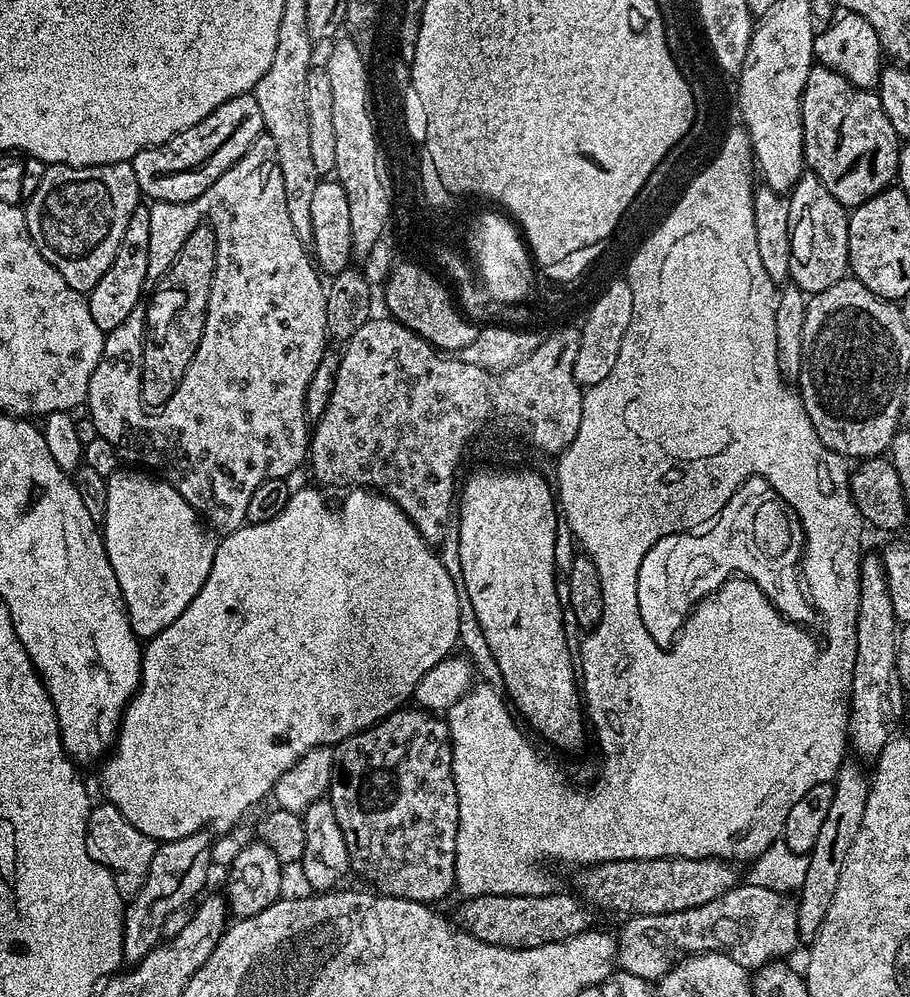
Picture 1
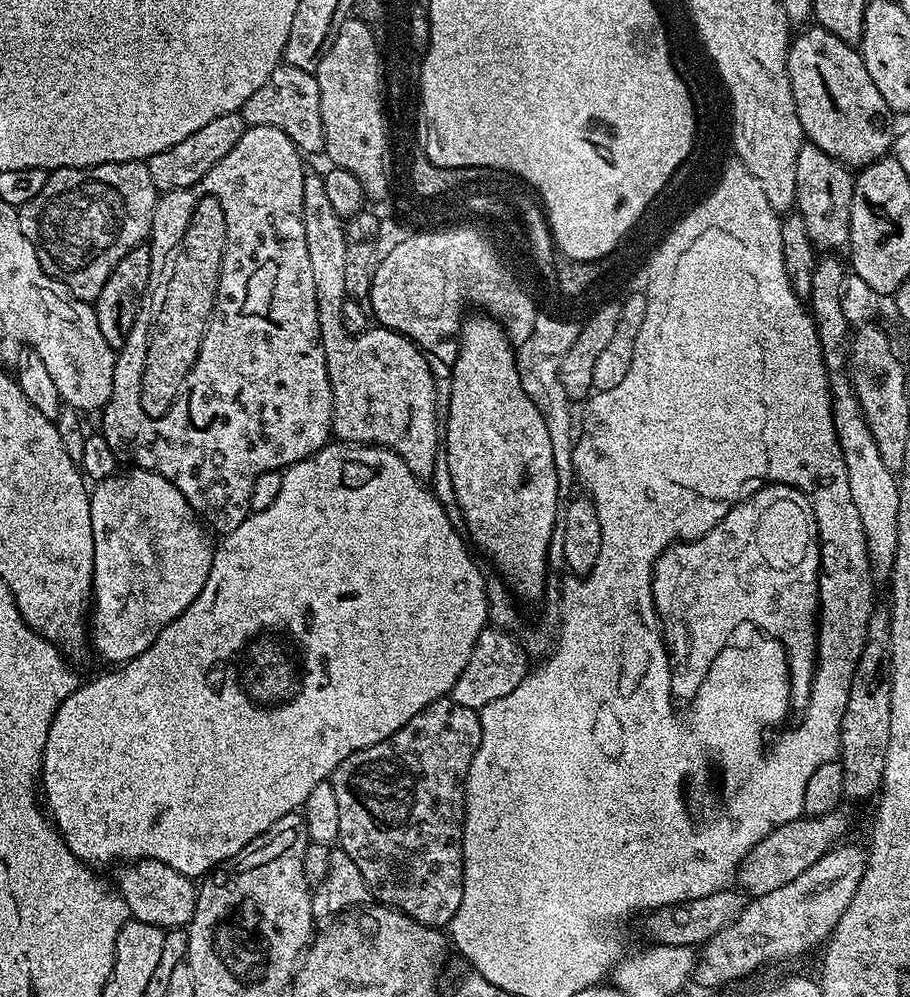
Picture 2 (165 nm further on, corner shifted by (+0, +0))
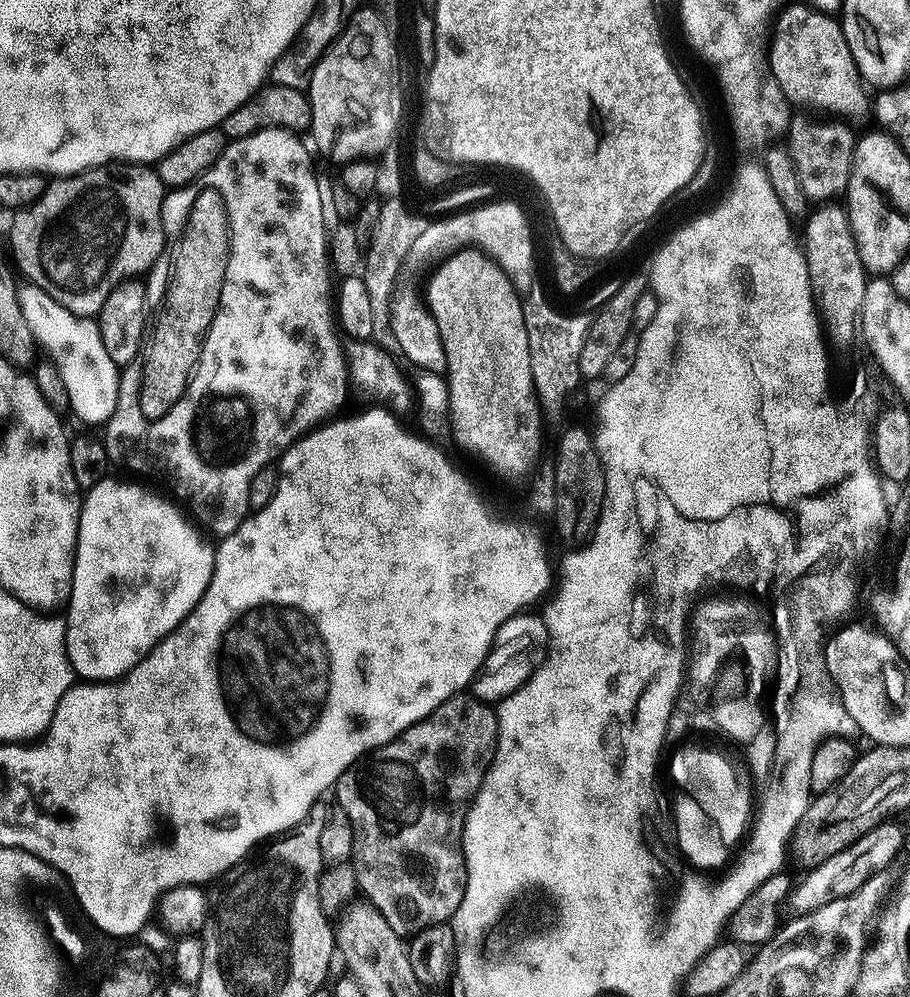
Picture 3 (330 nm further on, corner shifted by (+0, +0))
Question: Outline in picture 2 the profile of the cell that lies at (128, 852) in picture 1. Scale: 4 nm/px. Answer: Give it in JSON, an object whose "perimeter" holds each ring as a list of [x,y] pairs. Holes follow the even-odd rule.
{"perimeter":[[[142,859],[124,865],[117,876],[115,889],[123,898],[129,915],[138,921],[158,925],[165,930],[187,927],[196,909],[197,887],[195,881],[168,863],[158,859]]]}

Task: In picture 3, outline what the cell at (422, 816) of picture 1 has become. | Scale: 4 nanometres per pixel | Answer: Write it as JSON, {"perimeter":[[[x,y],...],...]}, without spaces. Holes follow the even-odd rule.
{"perimeter":[[[457,694],[452,696],[442,706],[438,706],[426,718],[414,722],[402,734],[398,734],[390,742],[386,742],[380,748],[373,748],[367,756],[356,761],[344,771],[334,785],[339,811],[350,818],[350,826],[354,830],[354,846],[352,847],[352,869],[356,871],[356,886],[362,893],[367,903],[373,904],[382,916],[390,924],[390,930],[394,930],[401,938],[411,937],[421,932],[423,928],[429,928],[431,924],[447,925],[452,919],[454,910],[458,910],[458,902],[462,902],[462,894],[466,887],[466,872],[464,866],[464,820],[468,816],[468,807],[478,794],[482,782],[486,778],[489,766],[496,753],[496,739],[498,738],[498,718],[496,709],[487,700],[480,700],[471,694]]]}

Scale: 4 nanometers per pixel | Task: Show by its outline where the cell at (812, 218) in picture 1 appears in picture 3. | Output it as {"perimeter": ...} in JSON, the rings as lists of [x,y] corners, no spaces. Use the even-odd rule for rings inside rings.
{"perimeter":[[[793,115],[787,131],[790,134],[788,153],[792,155],[794,170],[798,170],[798,182],[802,182],[805,197],[812,202],[832,202],[843,197],[848,190],[857,137],[840,120],[815,120],[812,116]]]}

